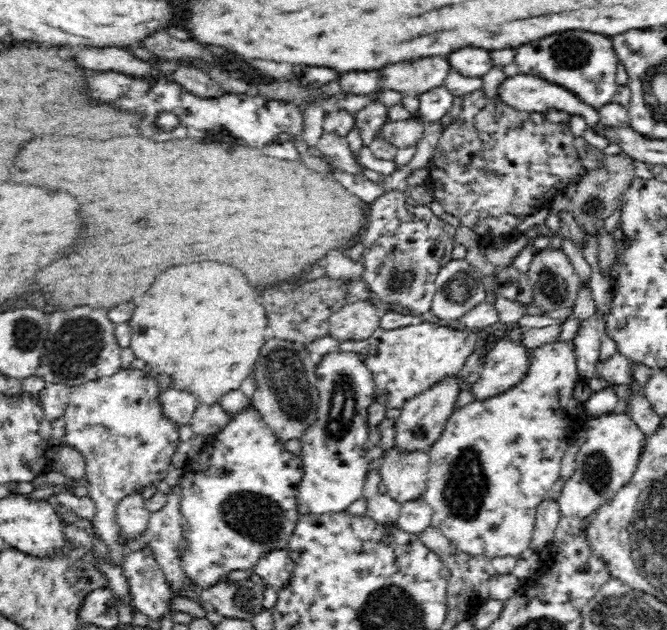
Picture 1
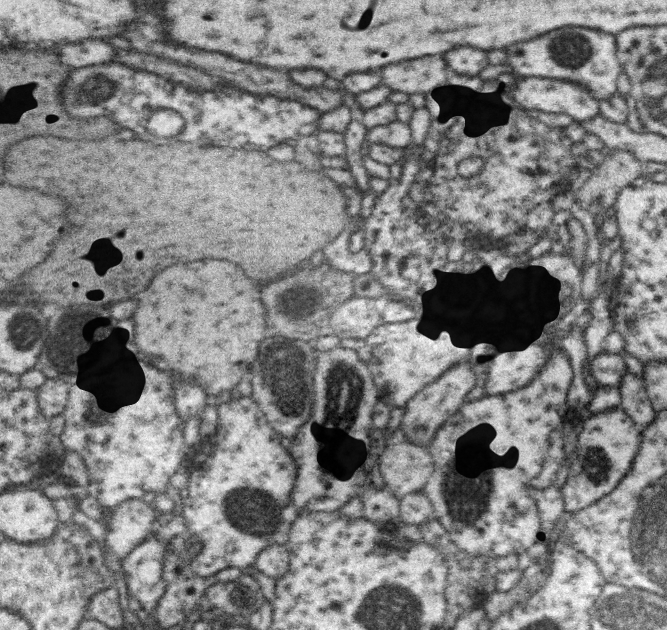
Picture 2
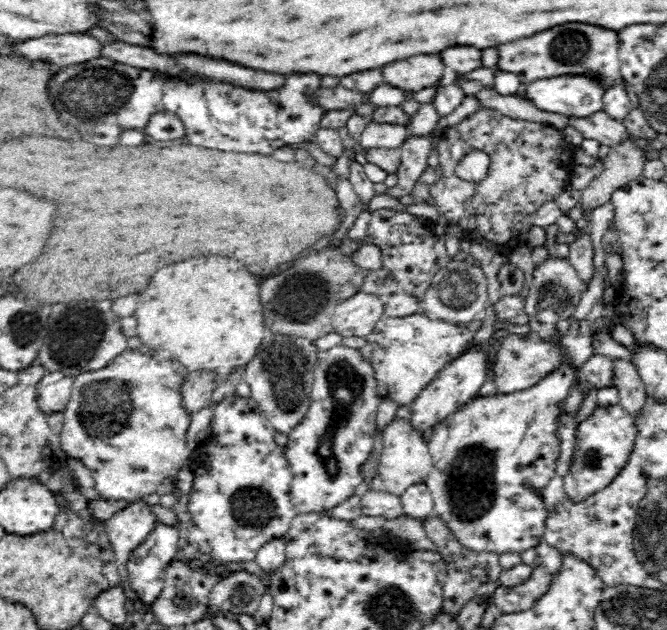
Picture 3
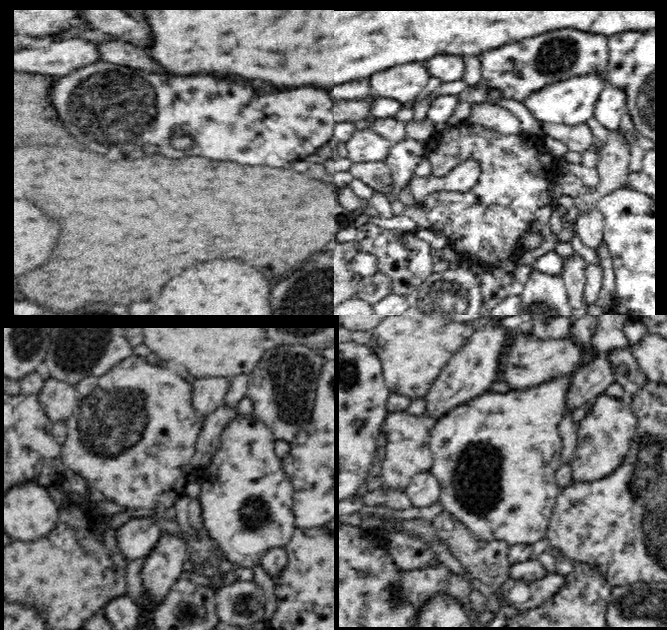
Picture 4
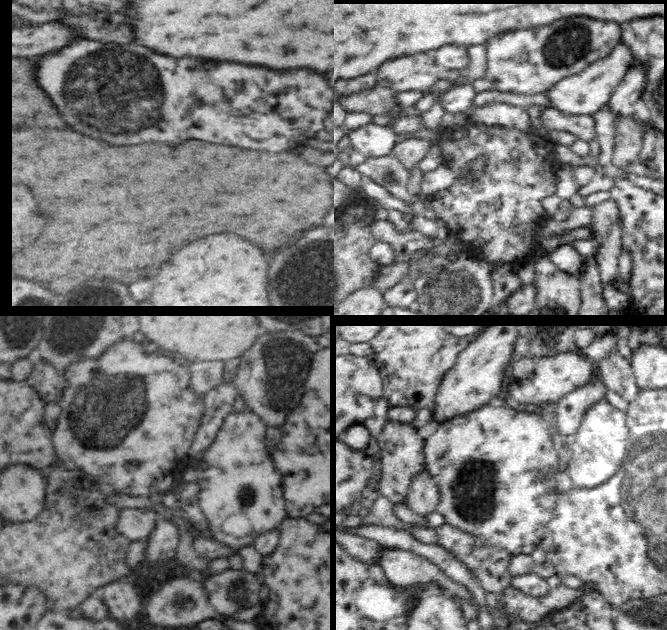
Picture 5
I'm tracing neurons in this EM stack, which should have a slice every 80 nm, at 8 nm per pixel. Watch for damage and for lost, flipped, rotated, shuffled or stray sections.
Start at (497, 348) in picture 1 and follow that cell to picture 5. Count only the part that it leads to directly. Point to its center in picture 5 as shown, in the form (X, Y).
(531, 381)

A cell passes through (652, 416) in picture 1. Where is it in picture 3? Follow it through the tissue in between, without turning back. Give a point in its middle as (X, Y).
(634, 396)

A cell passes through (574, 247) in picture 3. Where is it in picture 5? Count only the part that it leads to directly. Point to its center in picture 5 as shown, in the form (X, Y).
(593, 309)

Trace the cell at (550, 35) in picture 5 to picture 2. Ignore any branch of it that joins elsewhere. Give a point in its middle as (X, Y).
(589, 59)

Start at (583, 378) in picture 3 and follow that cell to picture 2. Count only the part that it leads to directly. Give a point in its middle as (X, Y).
(608, 369)

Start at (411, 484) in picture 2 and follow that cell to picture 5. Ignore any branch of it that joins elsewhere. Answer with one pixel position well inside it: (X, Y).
(402, 457)

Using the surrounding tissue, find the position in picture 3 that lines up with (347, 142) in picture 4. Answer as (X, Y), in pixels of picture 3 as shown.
(360, 131)

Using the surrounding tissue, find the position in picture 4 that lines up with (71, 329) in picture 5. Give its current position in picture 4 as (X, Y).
(79, 340)

